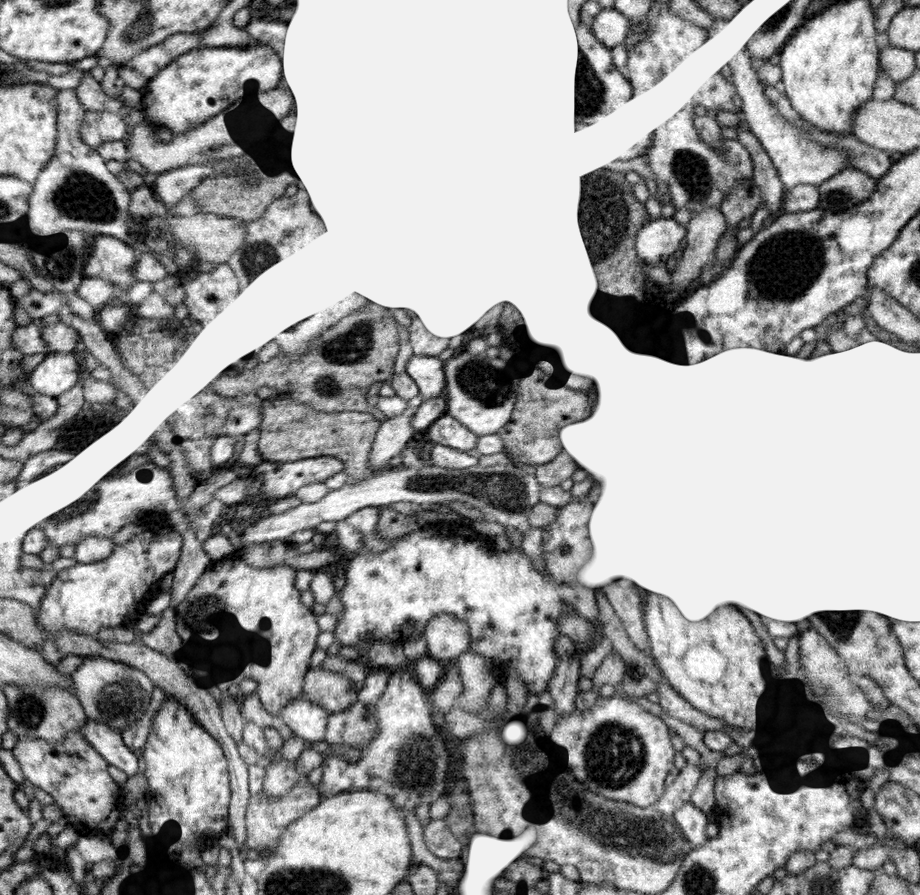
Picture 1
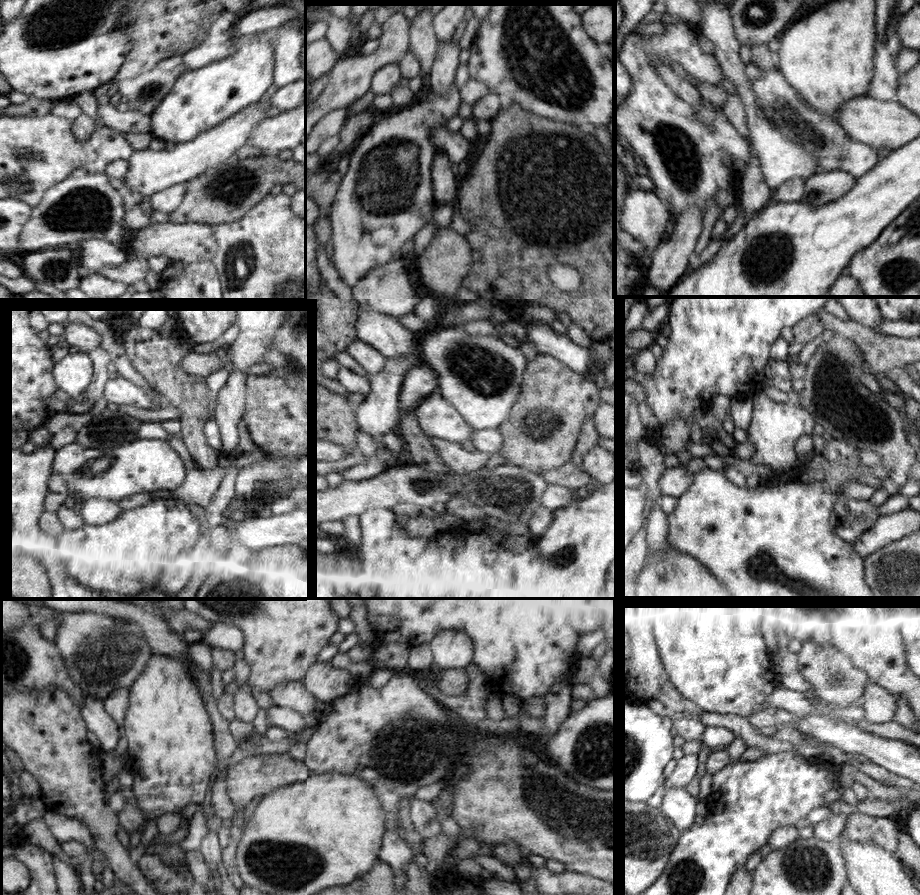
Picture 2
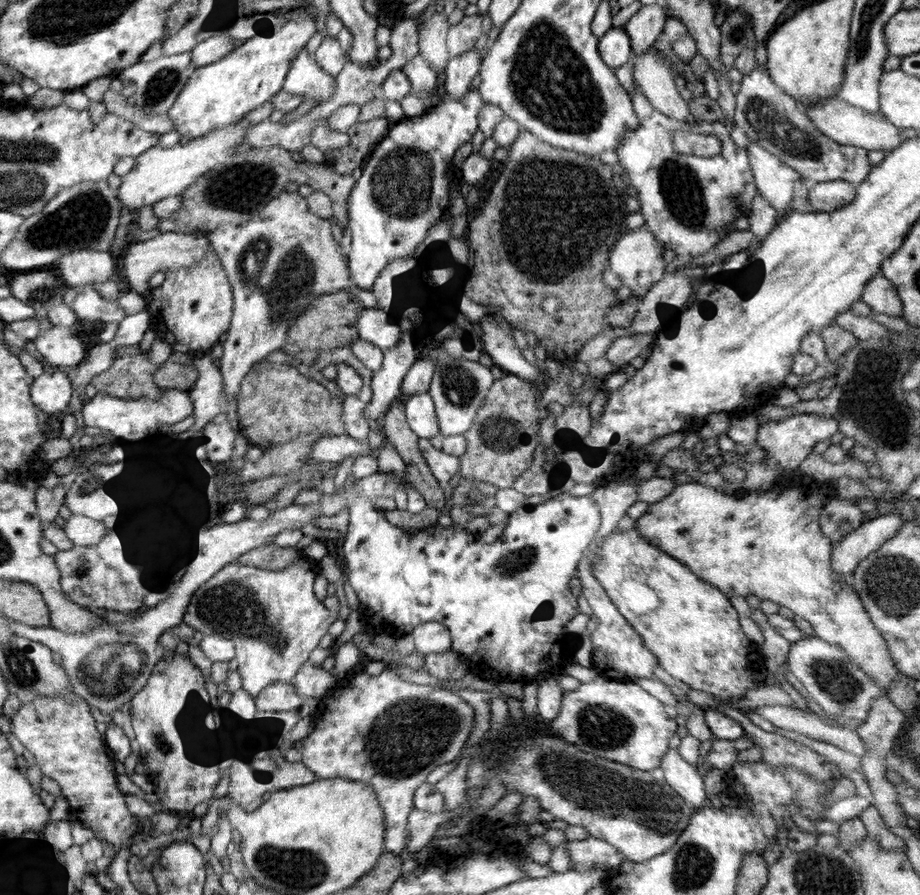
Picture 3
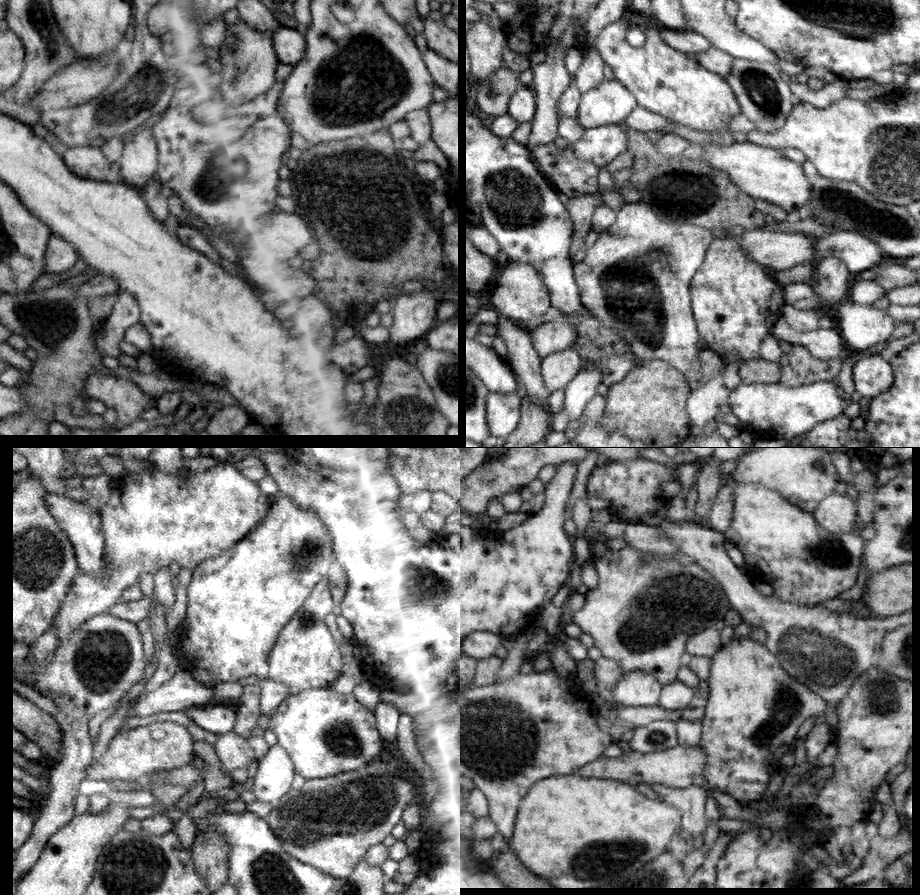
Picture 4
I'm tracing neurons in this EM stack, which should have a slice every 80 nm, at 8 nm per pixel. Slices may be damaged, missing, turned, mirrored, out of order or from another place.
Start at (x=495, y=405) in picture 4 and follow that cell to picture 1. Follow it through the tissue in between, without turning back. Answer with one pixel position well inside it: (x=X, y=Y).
(x=445, y=432)

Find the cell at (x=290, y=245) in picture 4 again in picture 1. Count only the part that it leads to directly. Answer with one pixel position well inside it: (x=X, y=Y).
(x=659, y=239)

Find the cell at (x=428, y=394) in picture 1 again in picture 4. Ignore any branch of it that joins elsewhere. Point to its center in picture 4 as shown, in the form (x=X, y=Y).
(x=557, y=334)

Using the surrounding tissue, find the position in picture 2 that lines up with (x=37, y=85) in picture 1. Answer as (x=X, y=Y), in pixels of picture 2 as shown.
(x=46, y=116)

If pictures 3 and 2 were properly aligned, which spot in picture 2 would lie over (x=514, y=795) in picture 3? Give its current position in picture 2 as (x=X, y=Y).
(x=501, y=827)

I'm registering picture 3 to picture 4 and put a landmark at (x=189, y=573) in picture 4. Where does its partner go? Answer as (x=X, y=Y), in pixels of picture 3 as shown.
(x=734, y=592)

